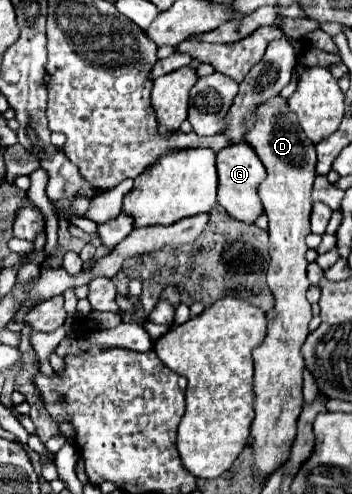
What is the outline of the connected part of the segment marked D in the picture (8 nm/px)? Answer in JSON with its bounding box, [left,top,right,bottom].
[244,96,316,478]

